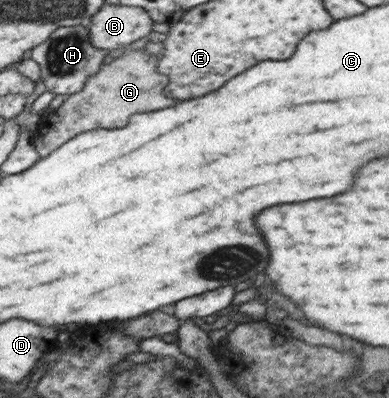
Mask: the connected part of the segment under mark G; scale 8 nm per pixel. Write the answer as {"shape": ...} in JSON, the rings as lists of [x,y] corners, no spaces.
{"shape":[[[126,49],[112,62],[102,64],[100,69],[87,79],[82,90],[69,95],[57,110],[41,119],[40,127],[33,136],[33,144],[40,157],[48,157],[48,154],[63,143],[84,131],[102,127],[124,127],[134,113],[170,107],[174,101],[166,93],[170,80],[159,71],[158,58],[159,55],[150,54],[146,49]]]}

